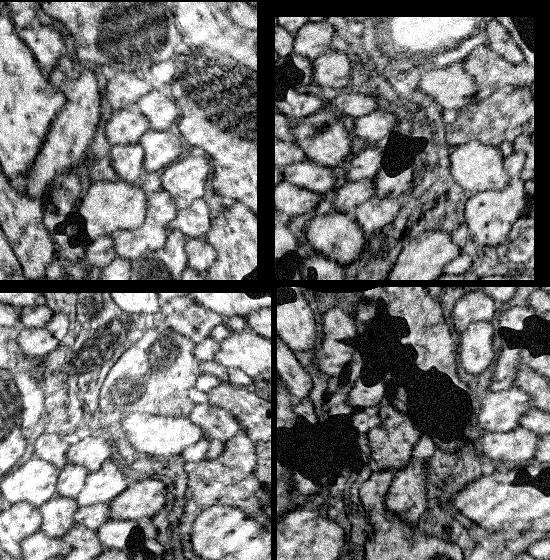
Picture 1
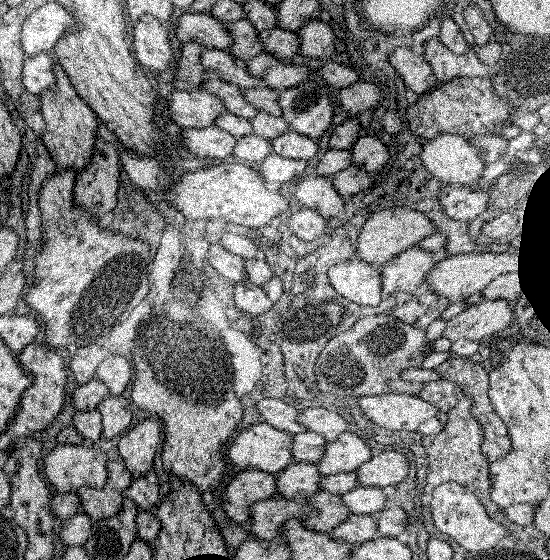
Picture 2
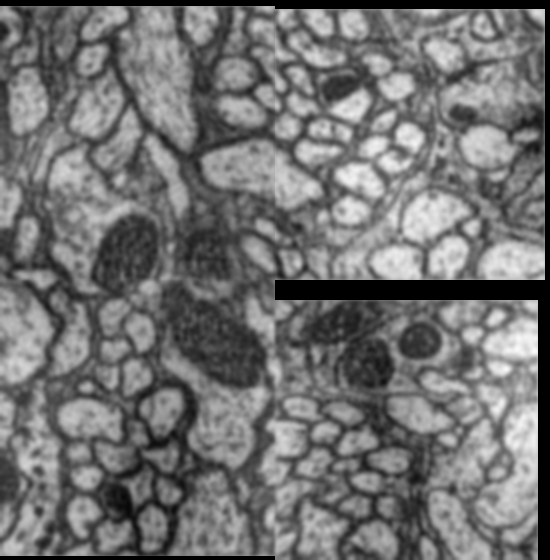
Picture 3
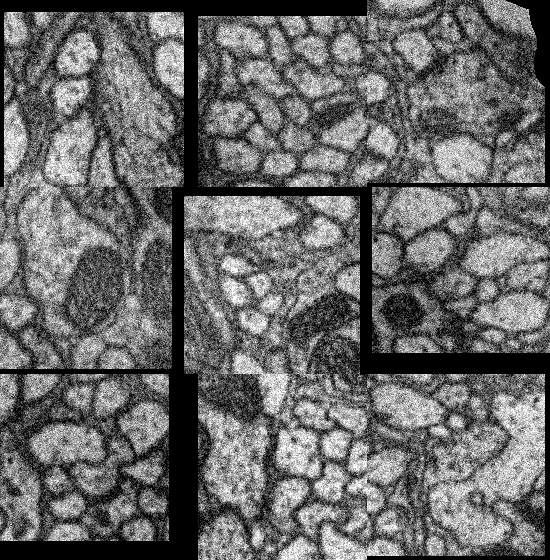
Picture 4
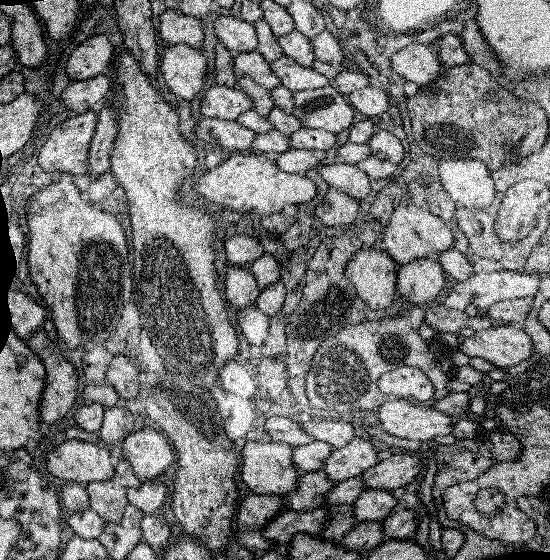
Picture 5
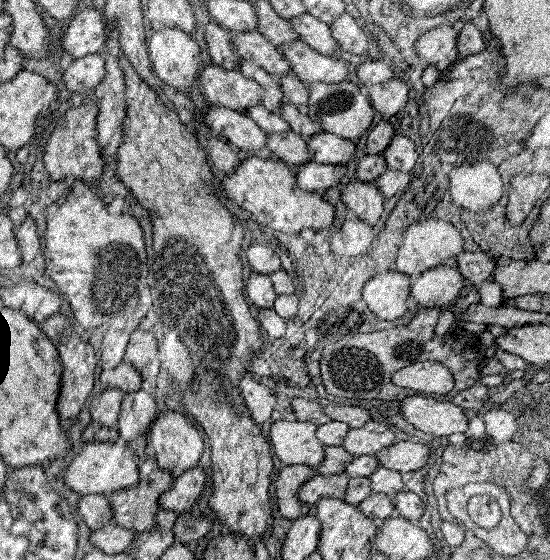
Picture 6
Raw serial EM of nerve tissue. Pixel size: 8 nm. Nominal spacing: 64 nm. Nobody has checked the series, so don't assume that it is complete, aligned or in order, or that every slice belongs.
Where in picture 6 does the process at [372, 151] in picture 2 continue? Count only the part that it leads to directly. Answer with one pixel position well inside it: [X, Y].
[402, 155]

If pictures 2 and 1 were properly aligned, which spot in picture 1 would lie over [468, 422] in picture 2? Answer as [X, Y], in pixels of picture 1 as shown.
[249, 446]

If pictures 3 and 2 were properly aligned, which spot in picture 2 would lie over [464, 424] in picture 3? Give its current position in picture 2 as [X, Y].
[451, 406]

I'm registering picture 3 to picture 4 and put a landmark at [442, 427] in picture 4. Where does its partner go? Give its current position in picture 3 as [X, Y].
[455, 440]

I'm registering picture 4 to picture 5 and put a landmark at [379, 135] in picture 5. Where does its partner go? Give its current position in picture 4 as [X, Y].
[381, 128]

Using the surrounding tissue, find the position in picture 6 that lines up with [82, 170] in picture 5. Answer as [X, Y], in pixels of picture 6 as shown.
[88, 171]

